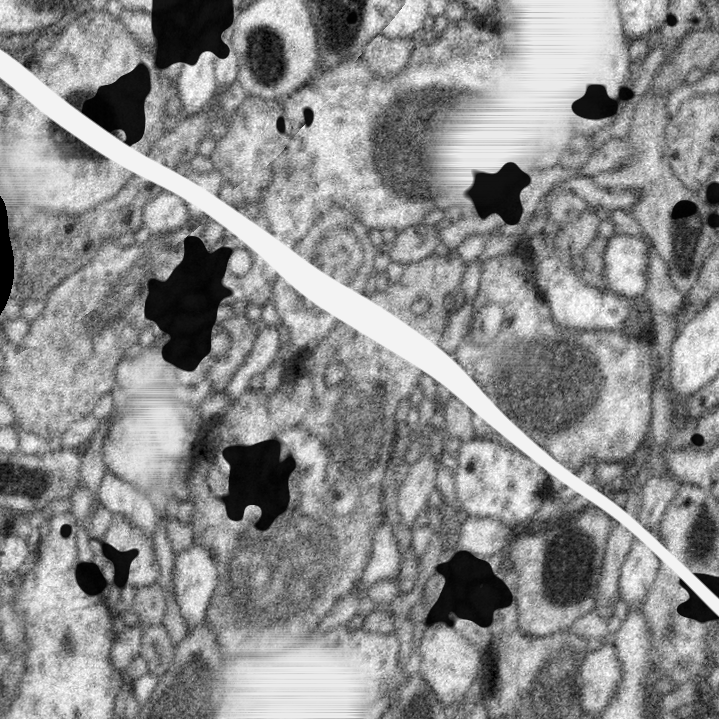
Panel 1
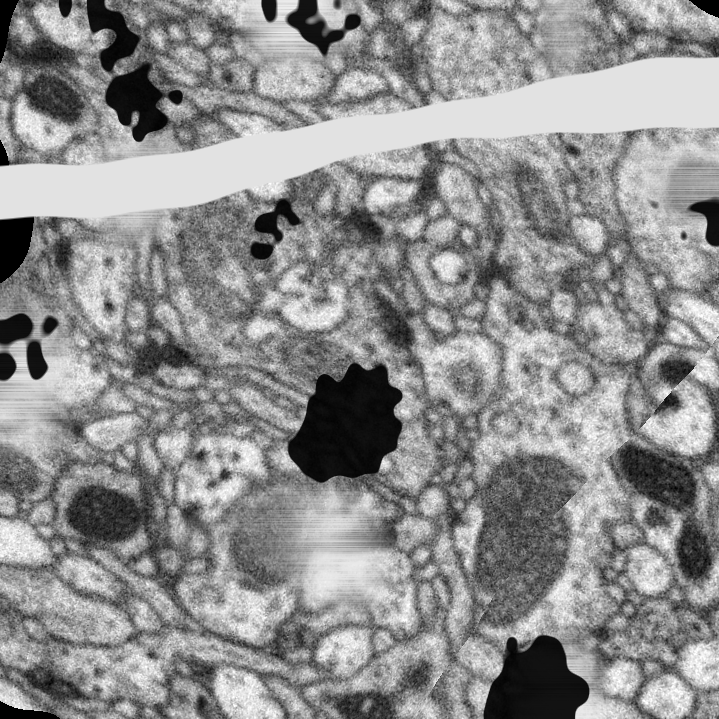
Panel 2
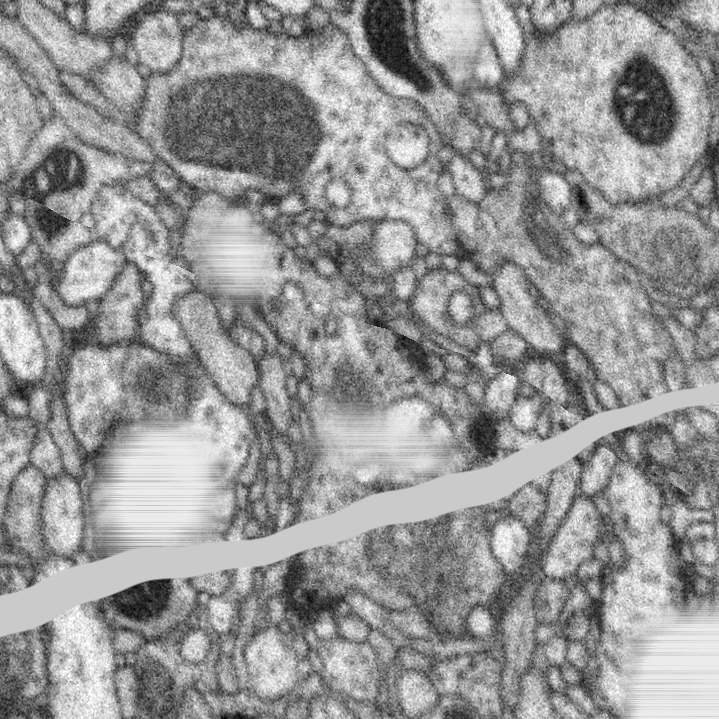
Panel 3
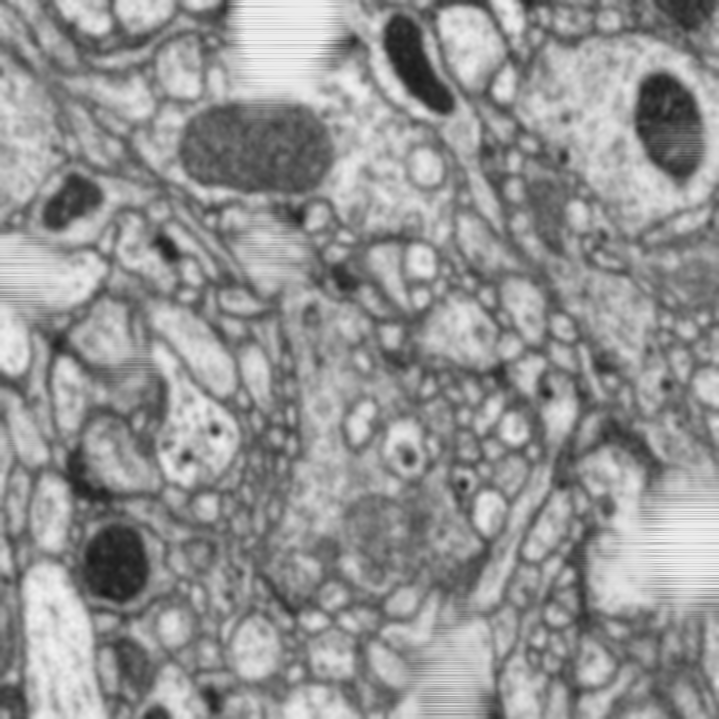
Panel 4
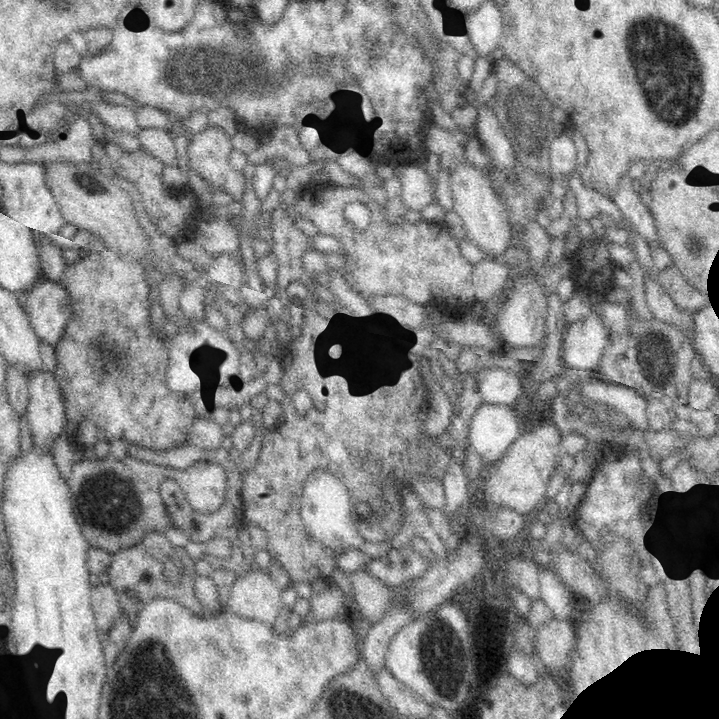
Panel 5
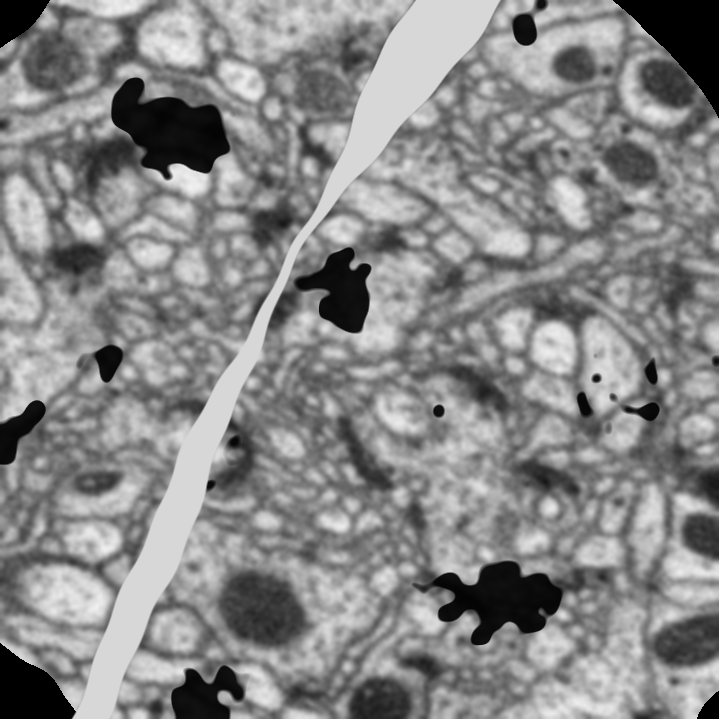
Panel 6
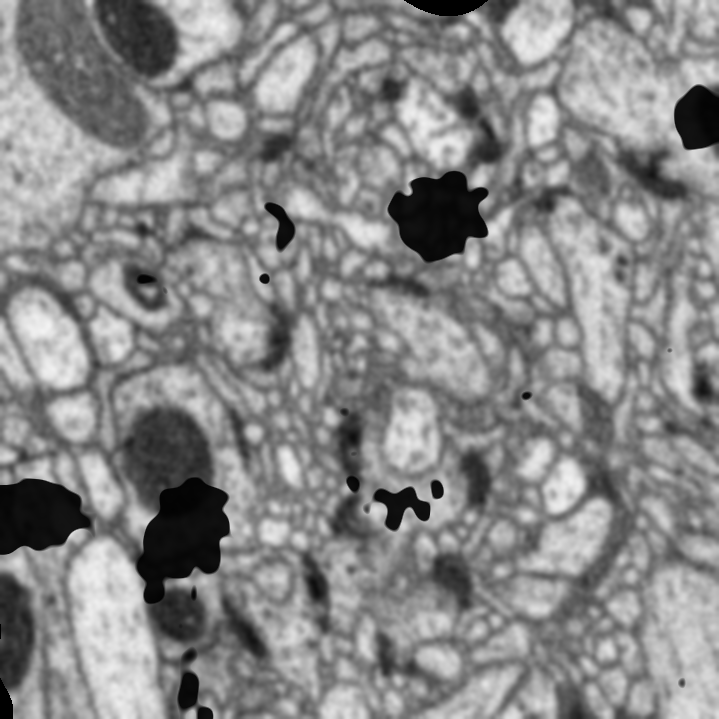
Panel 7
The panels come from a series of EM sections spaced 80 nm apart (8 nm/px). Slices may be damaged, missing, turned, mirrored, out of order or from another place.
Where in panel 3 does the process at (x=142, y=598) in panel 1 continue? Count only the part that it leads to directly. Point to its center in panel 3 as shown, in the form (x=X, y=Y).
(x=550, y=596)

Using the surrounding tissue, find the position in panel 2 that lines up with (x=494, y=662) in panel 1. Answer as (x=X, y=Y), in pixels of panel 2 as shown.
(x=56, y=423)

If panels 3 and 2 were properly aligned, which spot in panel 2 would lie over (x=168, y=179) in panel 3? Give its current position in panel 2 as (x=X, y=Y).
(x=449, y=576)

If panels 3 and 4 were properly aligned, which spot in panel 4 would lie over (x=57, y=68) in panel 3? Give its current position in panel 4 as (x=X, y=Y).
(x=79, y=100)

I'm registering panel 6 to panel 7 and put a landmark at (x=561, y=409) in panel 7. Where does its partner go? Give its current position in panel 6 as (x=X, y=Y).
(x=484, y=284)

